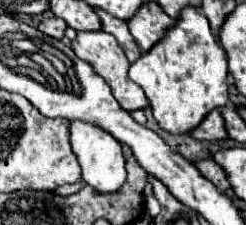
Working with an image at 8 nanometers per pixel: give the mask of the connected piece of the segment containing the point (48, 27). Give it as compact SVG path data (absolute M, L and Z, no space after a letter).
M45 18L45 20L39 24L39 30L41 30L41 32L45 32L47 36L57 38L57 40L63 38L65 28L67 28L67 24L65 24L65 20L61 20L61 18Z

